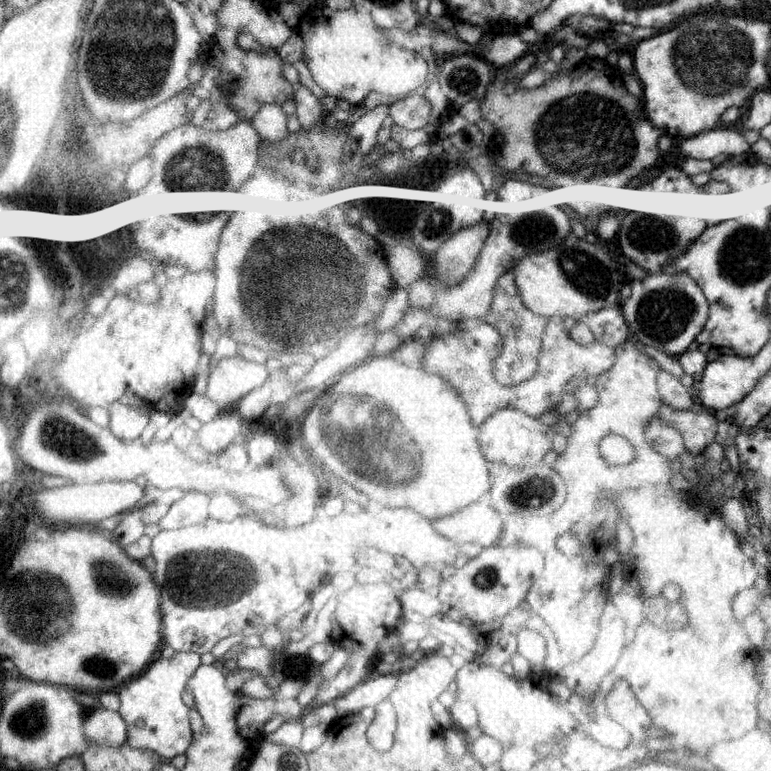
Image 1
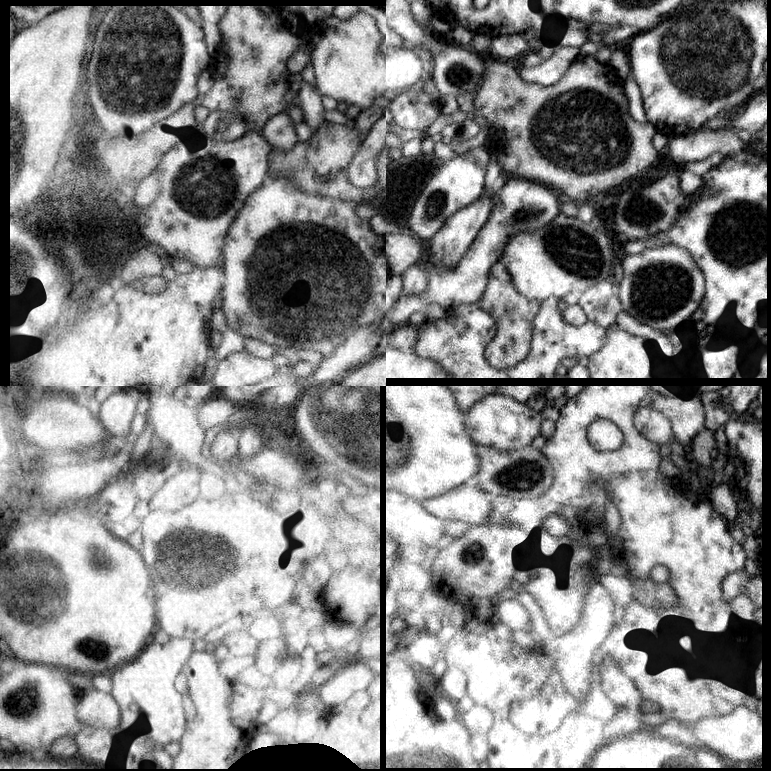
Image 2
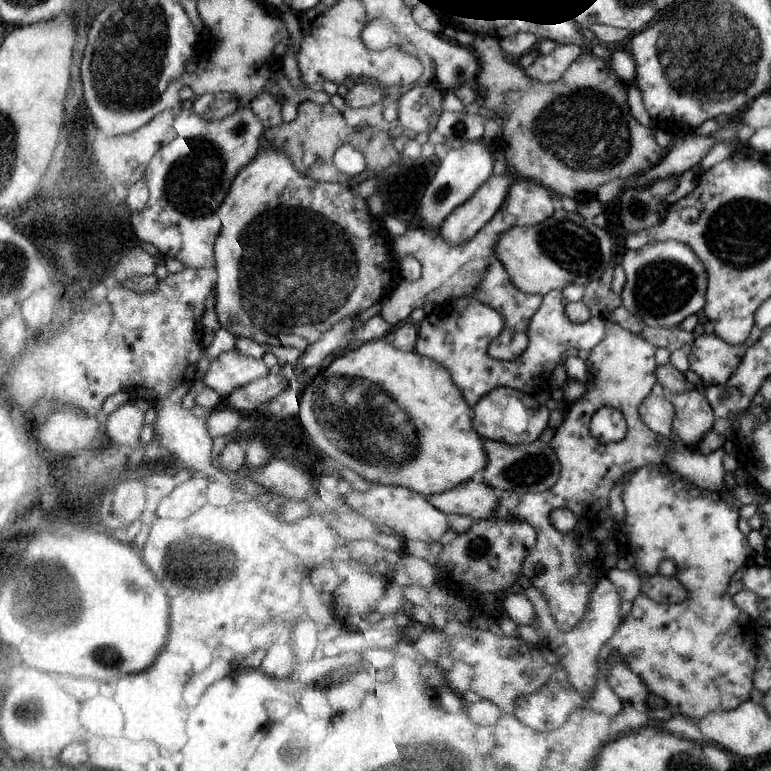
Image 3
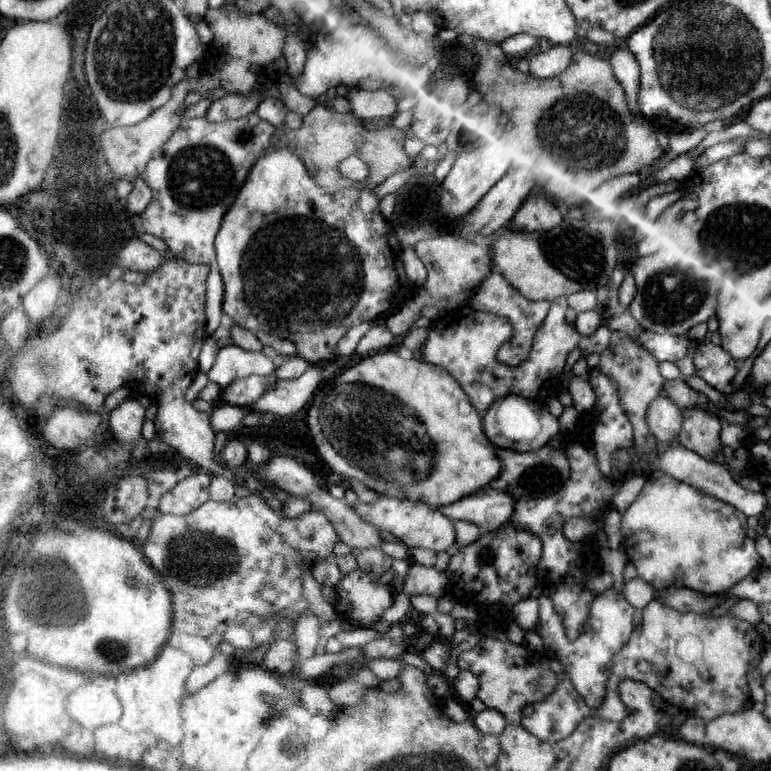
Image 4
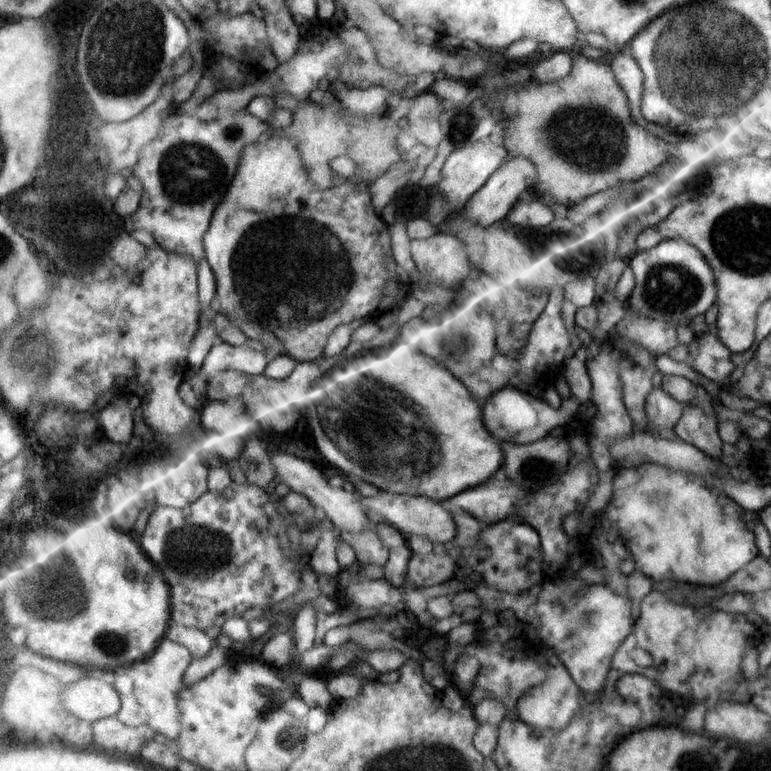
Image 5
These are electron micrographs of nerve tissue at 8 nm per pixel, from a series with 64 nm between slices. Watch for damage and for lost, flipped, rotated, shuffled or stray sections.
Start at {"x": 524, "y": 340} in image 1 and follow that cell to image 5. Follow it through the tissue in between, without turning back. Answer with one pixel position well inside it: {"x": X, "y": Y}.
{"x": 515, "y": 307}

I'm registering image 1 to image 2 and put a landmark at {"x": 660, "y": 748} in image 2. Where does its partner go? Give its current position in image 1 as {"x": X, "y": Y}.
{"x": 671, "y": 770}

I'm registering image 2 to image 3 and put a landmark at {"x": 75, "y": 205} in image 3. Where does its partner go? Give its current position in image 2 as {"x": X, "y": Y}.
{"x": 81, "y": 204}

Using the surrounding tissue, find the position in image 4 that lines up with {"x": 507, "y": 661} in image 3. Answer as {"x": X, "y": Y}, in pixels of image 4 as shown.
{"x": 515, "y": 672}

